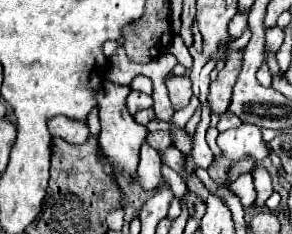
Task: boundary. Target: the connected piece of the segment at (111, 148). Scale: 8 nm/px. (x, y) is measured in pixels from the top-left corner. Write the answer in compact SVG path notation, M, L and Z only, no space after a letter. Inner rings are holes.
M103 82L97 94L97 106L99 106L99 118L101 118L101 134L99 134L99 148L101 154L109 160L113 174L135 178L137 164L139 164L139 148L145 142L149 130L147 126L141 126L135 122L135 118L125 108L125 98L131 92L129 86L117 86L111 82Z

